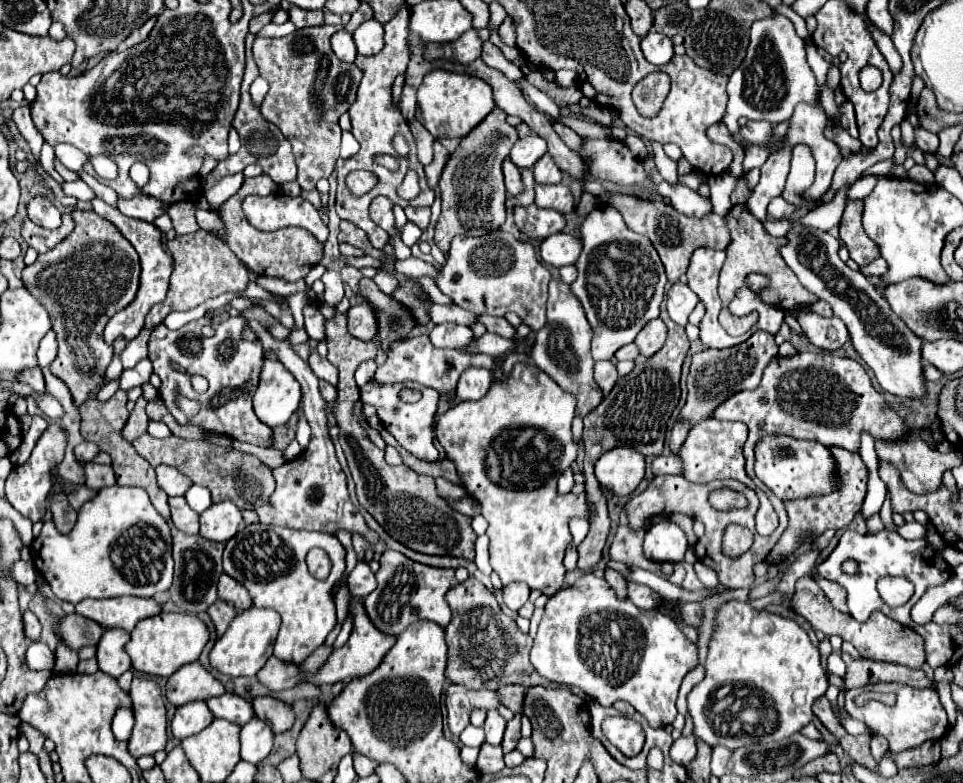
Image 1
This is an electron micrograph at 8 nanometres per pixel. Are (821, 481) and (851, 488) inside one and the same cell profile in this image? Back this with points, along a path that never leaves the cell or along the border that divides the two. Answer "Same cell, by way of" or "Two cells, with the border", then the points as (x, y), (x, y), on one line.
Two cells, with the border (783, 501), (830, 495), (841, 488), (841, 480), (837, 471), (837, 460), (834, 458), (831, 447)

